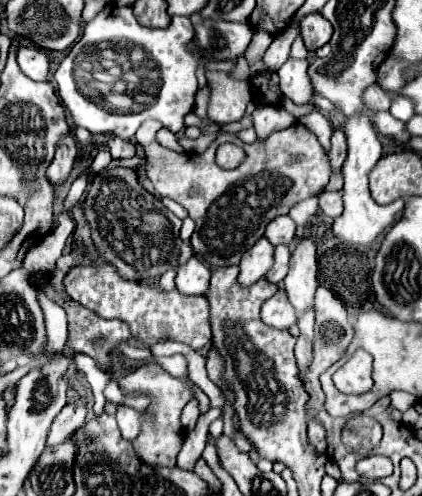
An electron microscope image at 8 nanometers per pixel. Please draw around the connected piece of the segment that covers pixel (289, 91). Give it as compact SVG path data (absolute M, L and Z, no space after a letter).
M289 58L283 68L277 70L281 78L281 92L291 98L295 104L307 104L311 98L311 84L307 76L307 60Z

